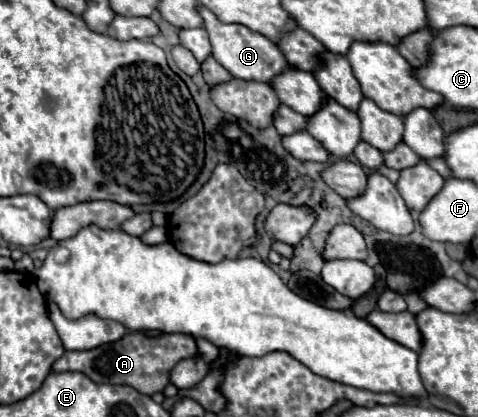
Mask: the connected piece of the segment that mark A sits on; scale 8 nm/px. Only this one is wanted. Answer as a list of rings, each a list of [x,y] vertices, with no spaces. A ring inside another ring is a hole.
[[[128,333],[116,343],[108,343],[90,351],[66,351],[64,357],[56,359],[54,371],[78,371],[90,377],[94,383],[112,383],[112,385],[130,385],[144,395],[152,395],[162,391],[170,381],[170,369],[188,357],[198,353],[196,341],[190,335],[162,335],[162,337],[146,337],[144,333]]]

